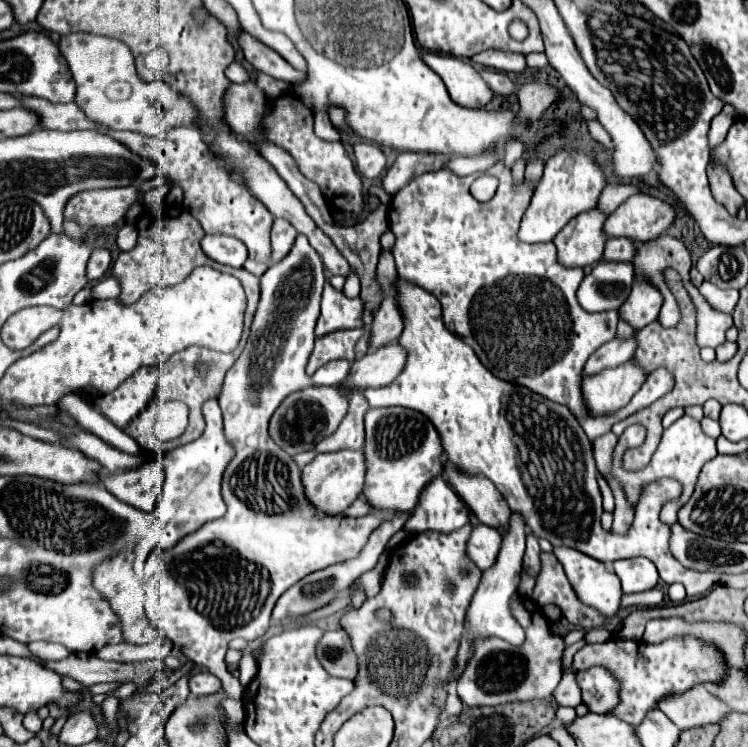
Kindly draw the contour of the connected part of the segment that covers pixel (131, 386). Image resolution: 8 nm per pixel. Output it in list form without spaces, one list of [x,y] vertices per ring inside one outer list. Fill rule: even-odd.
[[[157,366],[139,368],[133,376],[129,376],[129,380],[125,380],[125,384],[121,384],[117,390],[109,394],[95,396],[91,404],[99,408],[99,412],[107,420],[123,428],[131,418],[135,418],[149,404],[149,400],[153,398],[157,380],[159,380]]]

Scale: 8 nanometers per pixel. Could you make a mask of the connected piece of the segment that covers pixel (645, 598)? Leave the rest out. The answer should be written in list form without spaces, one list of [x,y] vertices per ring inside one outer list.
[[[655,587],[649,591],[635,593],[635,594],[624,594],[621,599],[620,607],[626,608],[630,606],[641,606],[641,607],[654,607],[661,604],[663,601],[664,594],[660,588]]]

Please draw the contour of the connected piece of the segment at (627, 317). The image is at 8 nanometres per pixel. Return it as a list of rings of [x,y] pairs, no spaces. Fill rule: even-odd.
[[[637,278],[629,300],[619,308],[619,320],[627,322],[631,328],[645,328],[647,324],[657,320],[661,308],[661,294],[649,282]]]

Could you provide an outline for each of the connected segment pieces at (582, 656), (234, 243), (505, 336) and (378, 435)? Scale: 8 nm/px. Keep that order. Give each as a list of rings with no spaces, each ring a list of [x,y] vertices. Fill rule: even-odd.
[[[611,638],[603,644],[585,644],[575,660],[575,670],[589,670],[591,666],[607,668],[619,682],[619,704],[609,710],[611,716],[637,726],[649,708],[657,708],[657,700],[669,694],[683,692],[693,684],[713,678],[715,682],[725,676],[723,654],[713,646],[697,638],[675,638],[661,644],[645,644],[637,640]]]
[[[207,234],[203,238],[203,252],[221,264],[229,264],[229,266],[243,266],[243,262],[247,260],[247,248],[241,240],[229,238],[229,236],[213,236]]]
[[[495,164],[485,174],[491,174],[499,180],[497,192],[489,202],[479,202],[469,192],[469,186],[475,178],[481,176],[481,172],[465,178],[459,178],[447,170],[427,172],[413,178],[413,182],[409,182],[395,194],[389,204],[387,216],[389,228],[397,236],[397,242],[391,250],[397,262],[397,274],[431,292],[439,300],[443,308],[445,328],[461,336],[475,350],[477,358],[489,372],[503,380],[527,386],[529,390],[567,406],[571,414],[581,420],[581,426],[589,440],[595,440],[597,436],[609,432],[611,426],[623,416],[649,406],[653,398],[635,396],[629,402],[629,412],[627,408],[623,408],[613,416],[593,418],[585,414],[581,400],[581,368],[601,344],[615,338],[617,312],[585,312],[575,296],[583,278],[583,270],[561,268],[561,264],[557,264],[557,252],[551,242],[547,246],[529,246],[517,238],[517,228],[533,196],[533,186],[527,182],[513,186],[511,172],[505,164]]]
[[[389,406],[389,408],[369,408],[365,414],[365,486],[361,496],[373,510],[393,510],[393,512],[409,512],[417,506],[419,492],[443,472],[441,462],[441,440],[433,424],[417,410]]]

